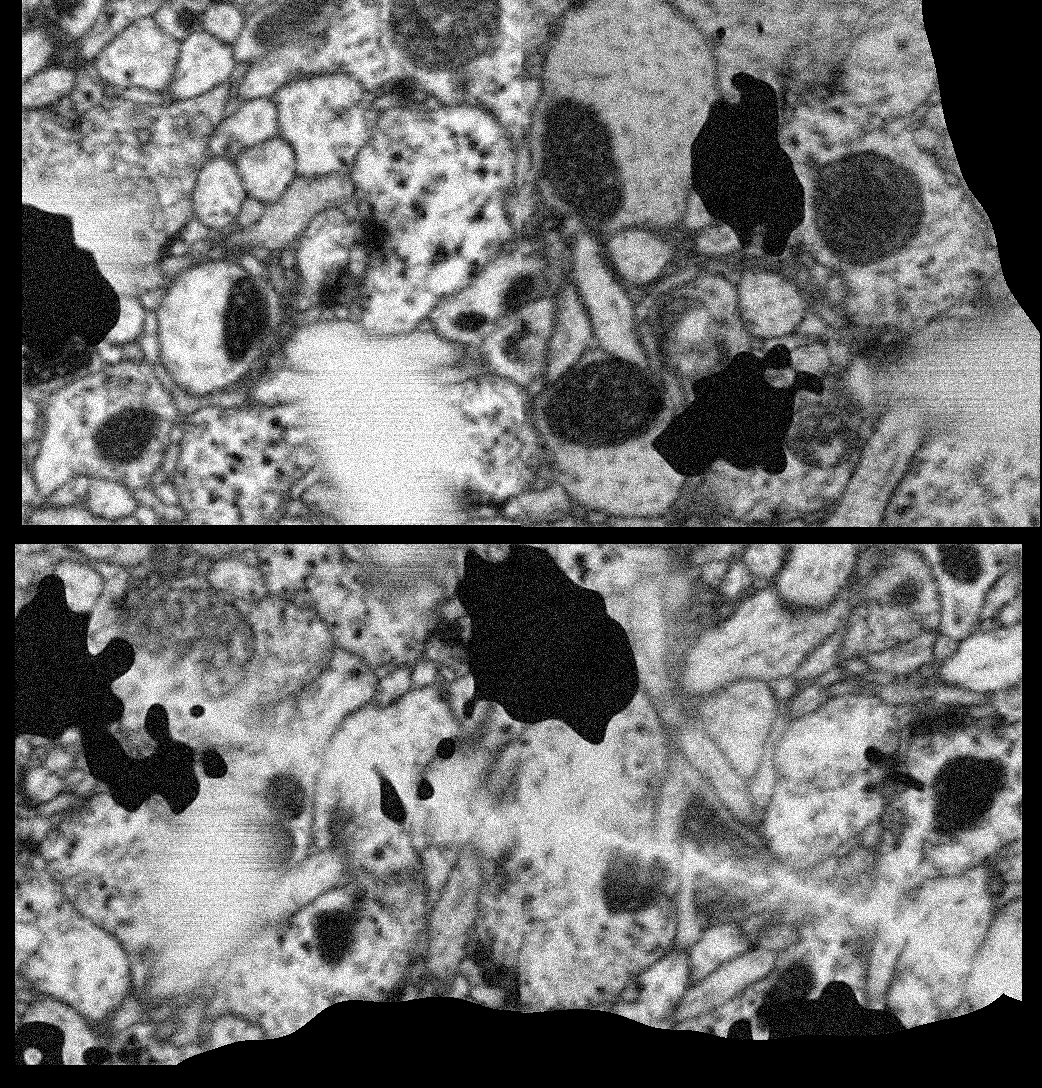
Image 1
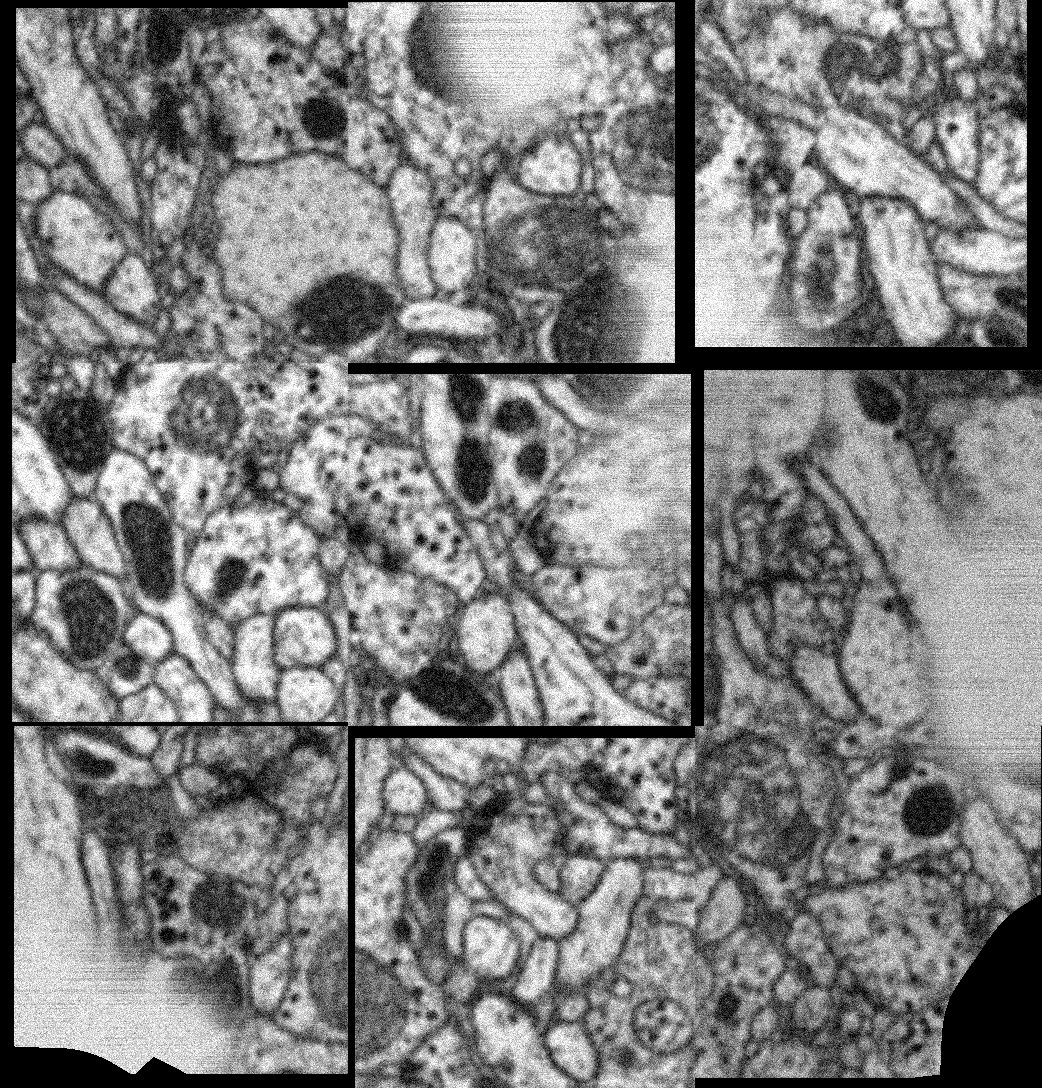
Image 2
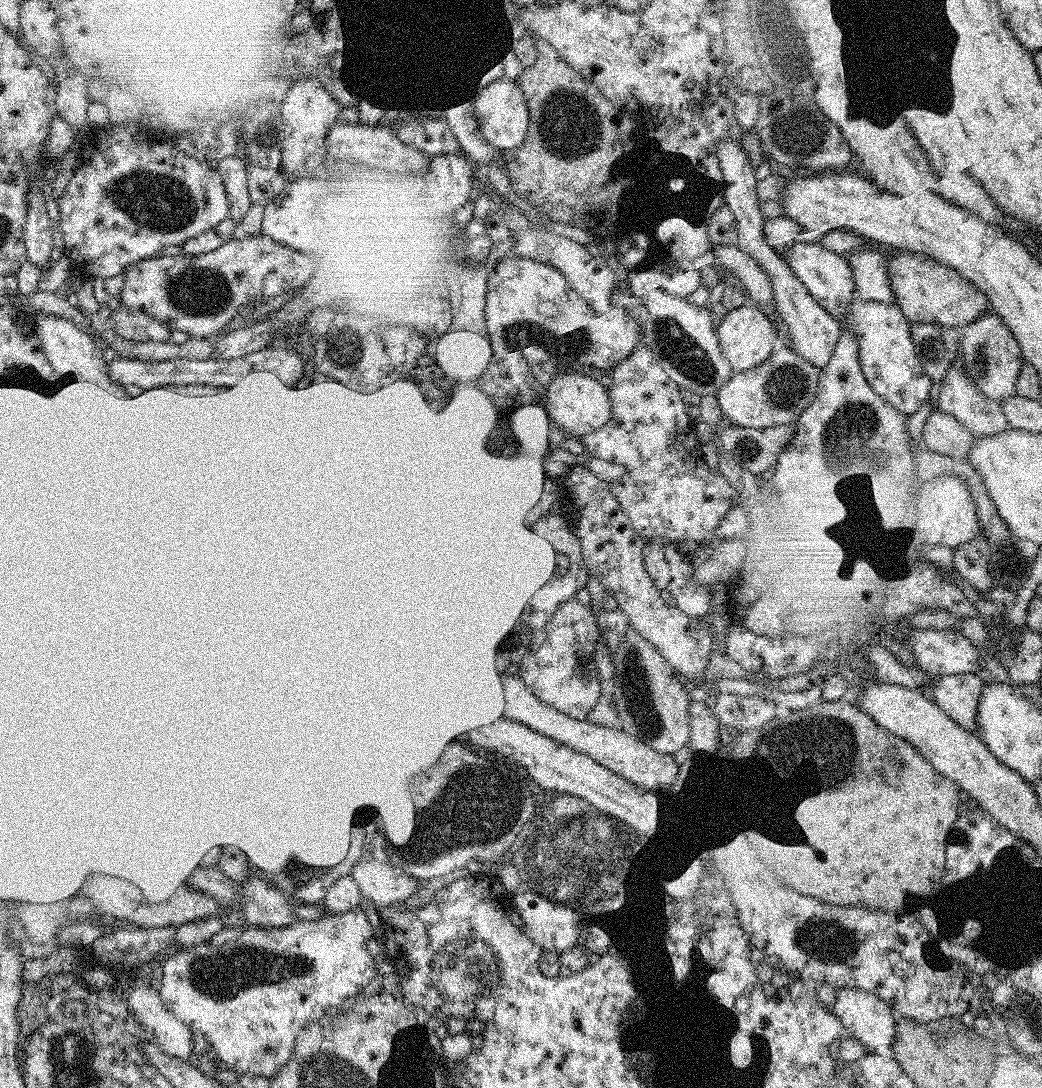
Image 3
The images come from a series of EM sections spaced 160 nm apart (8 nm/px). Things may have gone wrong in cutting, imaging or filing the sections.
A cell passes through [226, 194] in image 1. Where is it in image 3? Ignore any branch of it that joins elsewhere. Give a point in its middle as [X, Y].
[747, 336]

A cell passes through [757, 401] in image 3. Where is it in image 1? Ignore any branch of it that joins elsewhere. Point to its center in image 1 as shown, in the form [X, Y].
[265, 170]

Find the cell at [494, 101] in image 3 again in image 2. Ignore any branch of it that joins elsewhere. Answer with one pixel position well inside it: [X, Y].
[491, 950]

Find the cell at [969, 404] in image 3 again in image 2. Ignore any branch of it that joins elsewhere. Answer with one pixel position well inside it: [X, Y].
[49, 548]

